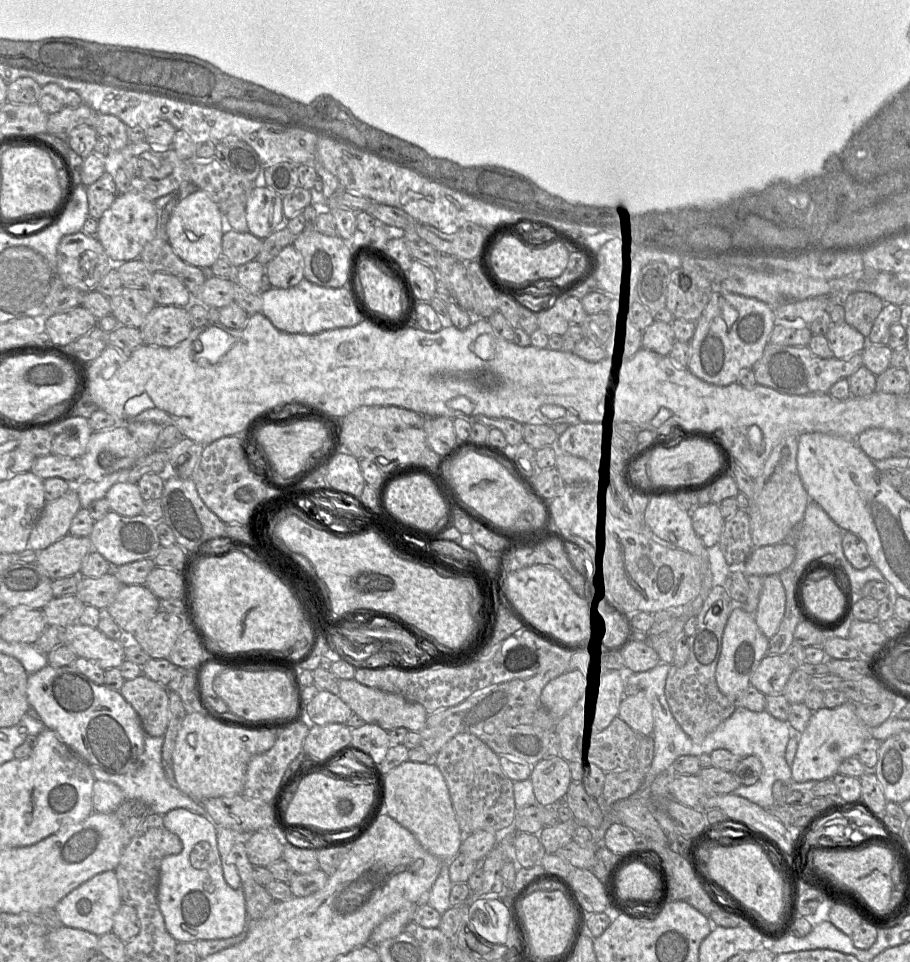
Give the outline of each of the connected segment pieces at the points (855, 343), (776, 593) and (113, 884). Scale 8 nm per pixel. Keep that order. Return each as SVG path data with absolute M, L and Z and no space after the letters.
M845 321L832 324L825 337L833 356L837 359L848 358L856 353L861 353L868 344L867 337Z
M778 574L763 577L763 587L754 618L764 633L770 639L776 634L784 617L786 608L786 592Z
M109 870L95 875L90 880L66 895L54 908L64 926L78 928L97 936L113 929L114 916L123 904L115 871Z

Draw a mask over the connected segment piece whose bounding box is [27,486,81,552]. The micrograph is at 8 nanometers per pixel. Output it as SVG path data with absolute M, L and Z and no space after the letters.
M73 486L61 497L46 501L29 535L27 548L38 552L69 534L72 519L80 508Z

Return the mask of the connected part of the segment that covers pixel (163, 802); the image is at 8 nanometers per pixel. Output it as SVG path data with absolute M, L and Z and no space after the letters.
M146 735L145 737L145 749L143 753L143 761L141 766L132 773L117 775L107 773L98 767L91 767L92 774L96 781L105 781L117 785L123 792L125 800L138 800L147 806L150 813L165 815L172 809L184 808L196 813L209 822L213 822L212 817L203 807L202 803L194 801L183 792L181 792L177 786L169 781L164 771L164 765L162 761L162 746L164 743L164 737L151 737Z

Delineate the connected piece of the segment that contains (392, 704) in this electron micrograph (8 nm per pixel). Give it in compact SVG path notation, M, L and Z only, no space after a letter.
M354 678L340 679L339 696L366 723L378 724L384 730L404 727L409 731L419 732L424 727L429 715L425 707L418 702L409 701L400 694L366 686Z

